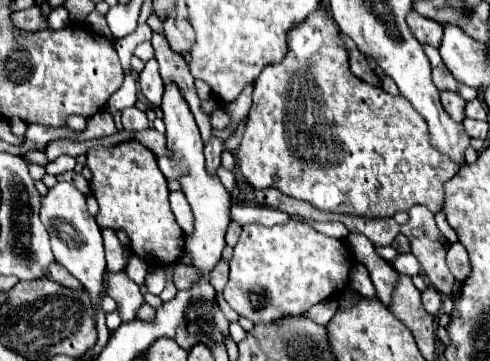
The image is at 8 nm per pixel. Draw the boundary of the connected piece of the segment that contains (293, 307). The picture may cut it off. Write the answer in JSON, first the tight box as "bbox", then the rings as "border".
{"bbox":[223,219,353,323],"border":[[[291,219],[287,223],[273,225],[273,227],[243,225],[239,243],[235,245],[229,265],[231,265],[231,273],[229,273],[229,283],[223,289],[223,297],[231,305],[231,309],[241,317],[251,319],[253,323],[273,323],[283,315],[305,313],[315,303],[345,291],[349,285],[347,281],[349,281],[349,269],[353,265],[353,257],[343,241],[315,231],[303,219]]]}

